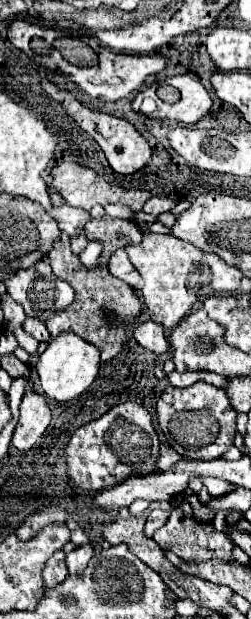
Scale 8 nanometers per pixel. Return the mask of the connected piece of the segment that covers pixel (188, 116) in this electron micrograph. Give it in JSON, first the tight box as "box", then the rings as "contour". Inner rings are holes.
{"box":[133,75,213,125],"contour":[[[179,75],[179,77],[163,79],[163,83],[169,83],[169,85],[177,87],[179,93],[181,93],[181,99],[177,103],[173,103],[173,105],[163,103],[155,95],[157,85],[153,85],[143,95],[135,97],[135,101],[133,101],[135,111],[145,113],[145,115],[149,115],[153,119],[169,119],[173,123],[183,123],[183,125],[195,125],[201,117],[211,113],[213,101],[209,97],[209,91],[197,79],[193,79],[189,75]],[[149,103],[153,103],[155,107],[145,111],[143,107],[149,105]]]}

